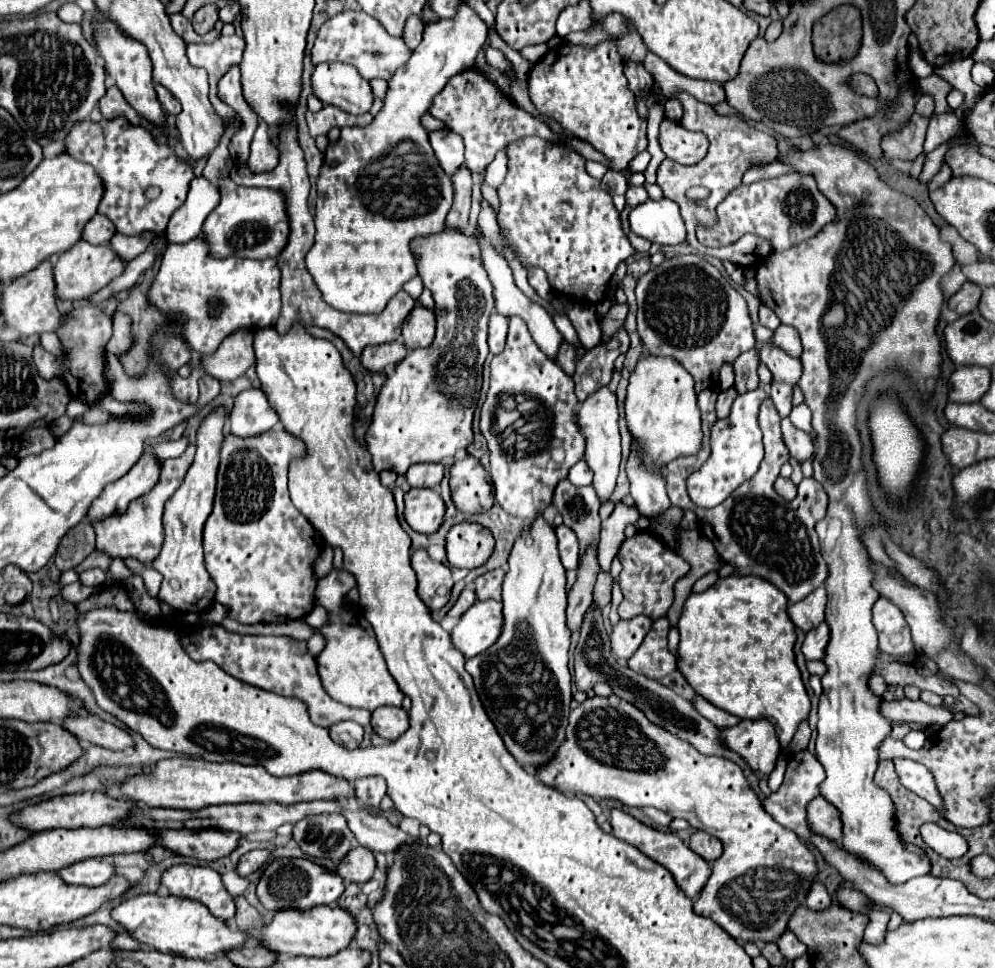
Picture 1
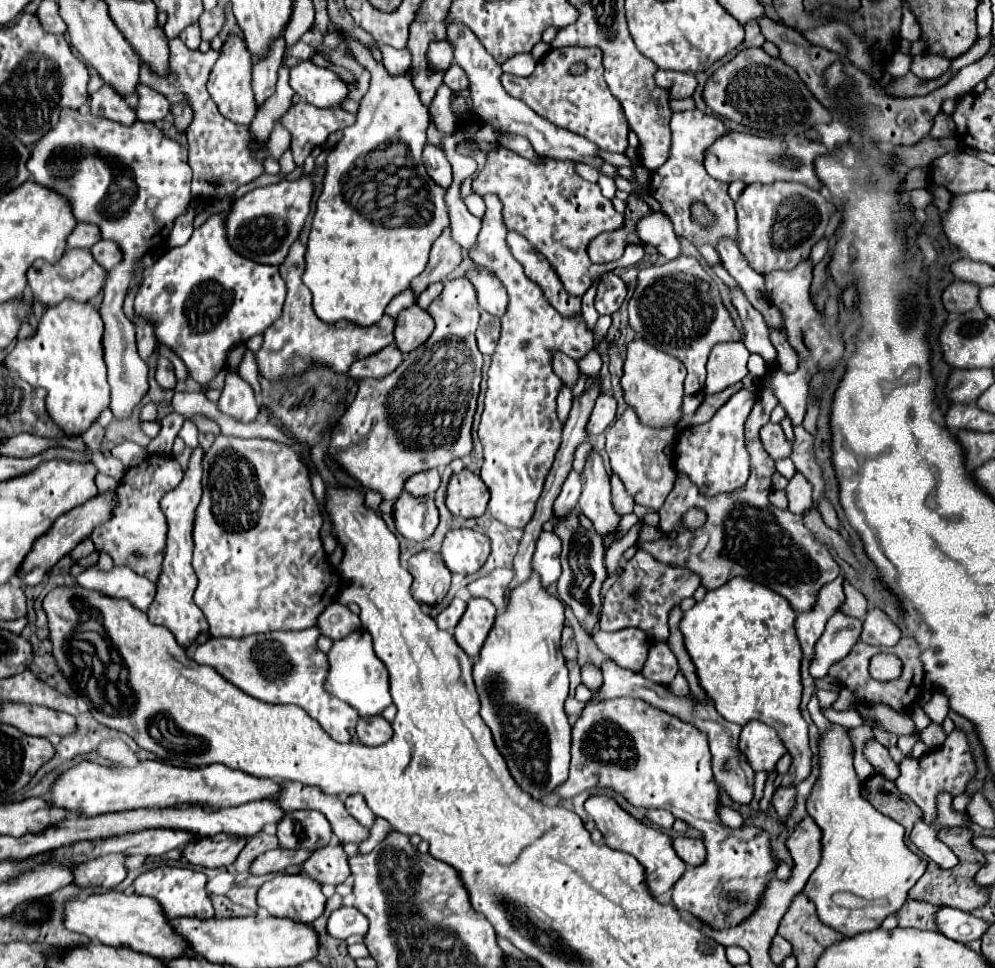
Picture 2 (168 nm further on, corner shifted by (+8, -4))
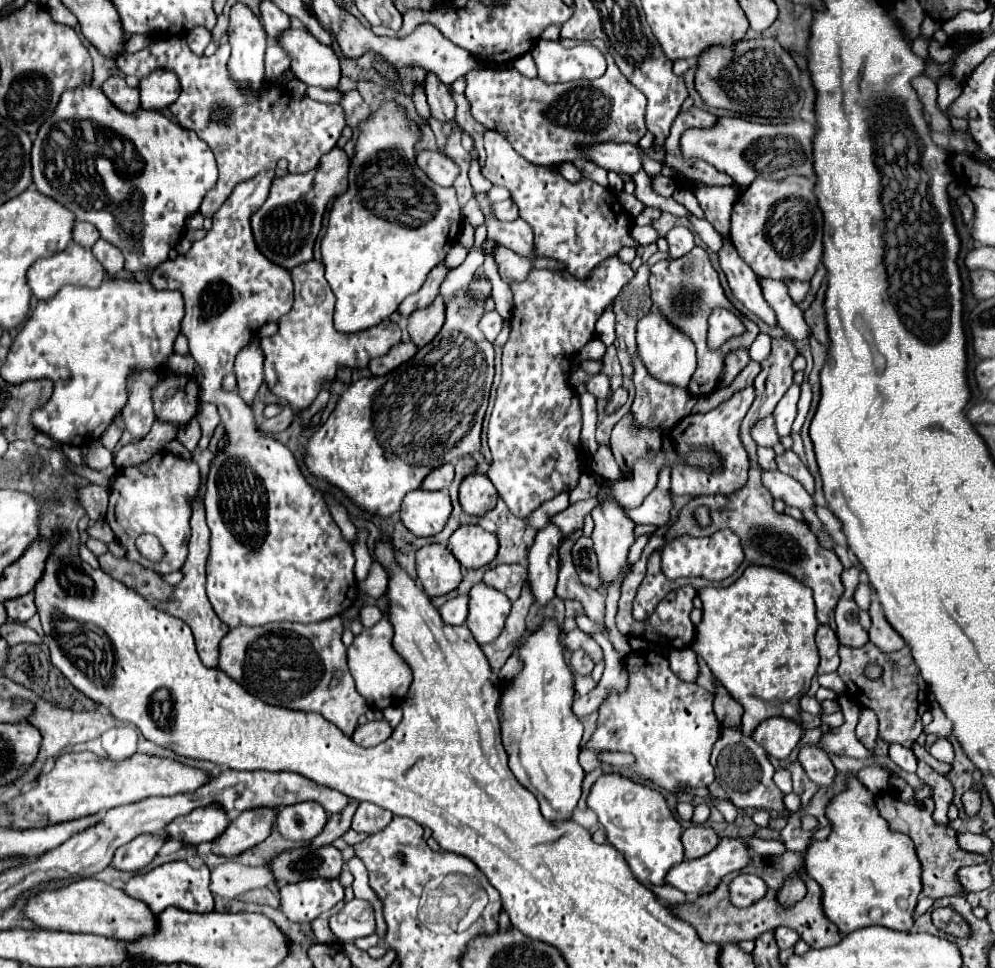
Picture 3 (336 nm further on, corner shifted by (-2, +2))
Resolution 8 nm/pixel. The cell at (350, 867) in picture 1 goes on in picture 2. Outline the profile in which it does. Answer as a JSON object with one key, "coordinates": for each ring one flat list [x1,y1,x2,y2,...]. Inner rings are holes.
{"coordinates":[[333,841,329,843,329,847,315,851,303,863,303,873,319,881,321,885,339,885,351,875,351,869,343,847,337,845,337,841]]}

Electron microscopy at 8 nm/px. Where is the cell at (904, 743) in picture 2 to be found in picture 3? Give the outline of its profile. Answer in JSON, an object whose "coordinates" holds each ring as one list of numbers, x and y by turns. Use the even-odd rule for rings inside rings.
{"coordinates":[[893,743,889,747,889,757,893,759,895,765,899,765,905,771,915,771,917,769,917,757,915,757,915,753,909,747]]}

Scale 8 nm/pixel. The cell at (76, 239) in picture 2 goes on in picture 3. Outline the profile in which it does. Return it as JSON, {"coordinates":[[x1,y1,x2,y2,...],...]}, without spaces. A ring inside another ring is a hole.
{"coordinates":[[75,223,73,241,75,241,77,245,83,245,85,249,91,249,99,237,101,237,101,235,99,235,99,231,95,229,95,225,91,225,91,223]]}

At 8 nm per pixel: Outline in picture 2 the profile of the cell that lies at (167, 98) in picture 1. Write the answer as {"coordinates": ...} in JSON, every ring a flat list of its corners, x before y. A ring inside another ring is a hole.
{"coordinates":[[139,83,137,85,137,95,139,95,139,103,137,103,137,119,139,121,161,121,169,115,169,101,155,89]]}

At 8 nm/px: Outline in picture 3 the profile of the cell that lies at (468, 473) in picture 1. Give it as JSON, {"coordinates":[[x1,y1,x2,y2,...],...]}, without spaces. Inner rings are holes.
{"coordinates":[[471,473,461,481,459,487,459,503,465,513,469,515,485,515,497,503,499,495,493,483,483,473]]}

